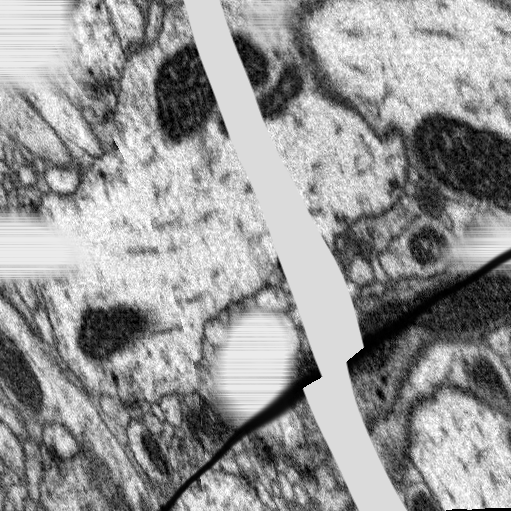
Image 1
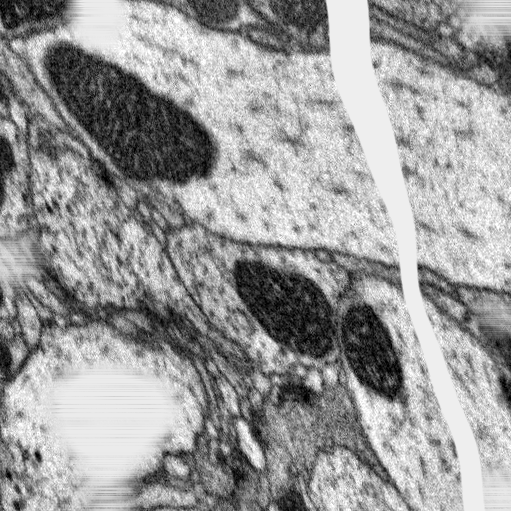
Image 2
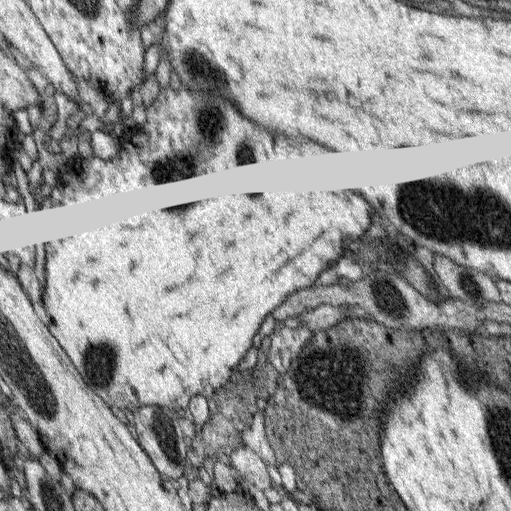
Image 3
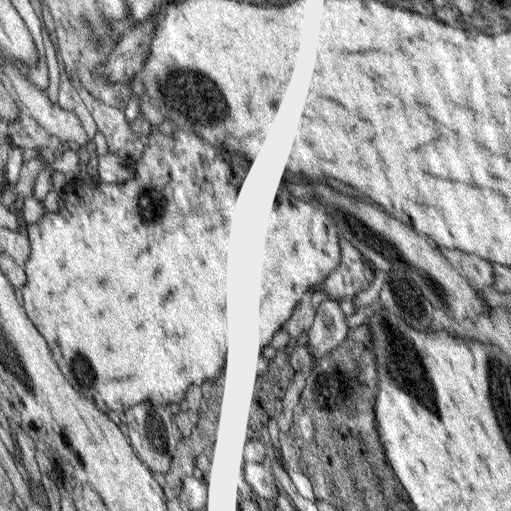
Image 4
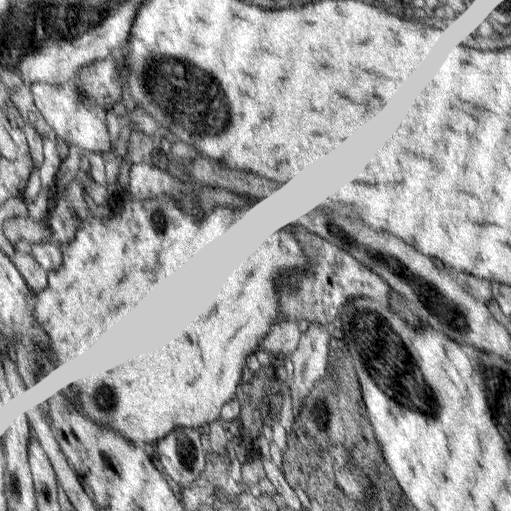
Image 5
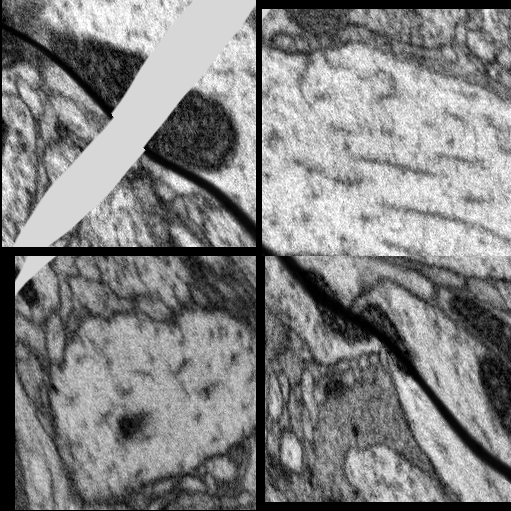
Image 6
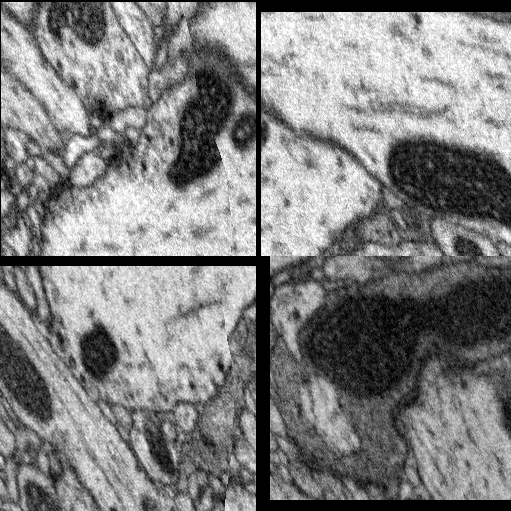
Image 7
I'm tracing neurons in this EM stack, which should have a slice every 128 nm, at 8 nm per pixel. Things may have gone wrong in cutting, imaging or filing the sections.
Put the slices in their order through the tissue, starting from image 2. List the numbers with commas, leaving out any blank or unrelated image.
2, 6, 5, 4, 3, 7, 1

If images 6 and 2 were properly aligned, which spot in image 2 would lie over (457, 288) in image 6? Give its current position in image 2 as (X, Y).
(460, 293)

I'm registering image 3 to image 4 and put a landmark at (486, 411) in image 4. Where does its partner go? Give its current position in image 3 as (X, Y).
(480, 429)

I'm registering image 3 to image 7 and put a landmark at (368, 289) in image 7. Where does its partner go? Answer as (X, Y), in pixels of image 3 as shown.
(358, 323)

